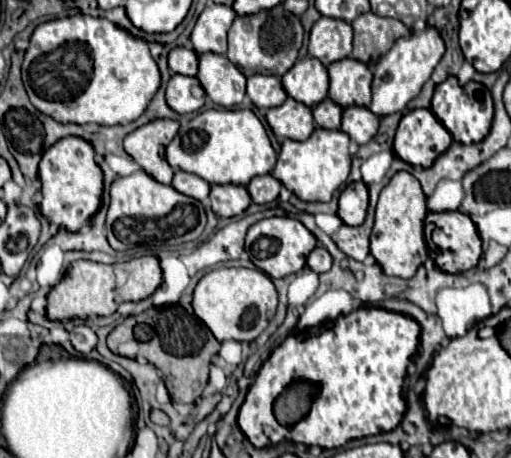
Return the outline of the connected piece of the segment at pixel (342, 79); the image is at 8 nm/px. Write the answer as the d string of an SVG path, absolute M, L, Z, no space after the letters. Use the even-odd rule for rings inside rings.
M345 57L327 67L329 73L329 99L339 107L367 107L371 103L373 73L367 65Z

